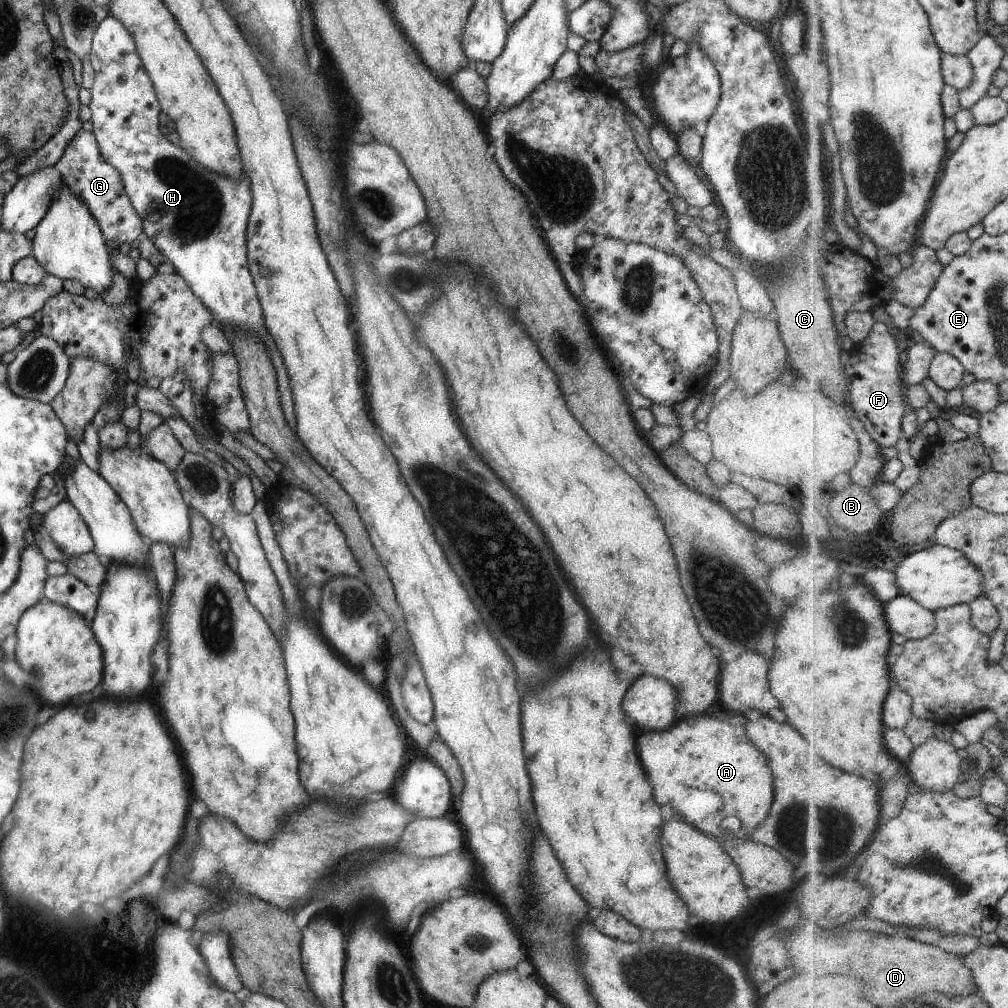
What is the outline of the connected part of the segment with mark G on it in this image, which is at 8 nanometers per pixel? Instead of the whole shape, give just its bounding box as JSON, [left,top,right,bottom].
[54,129,141,245]

